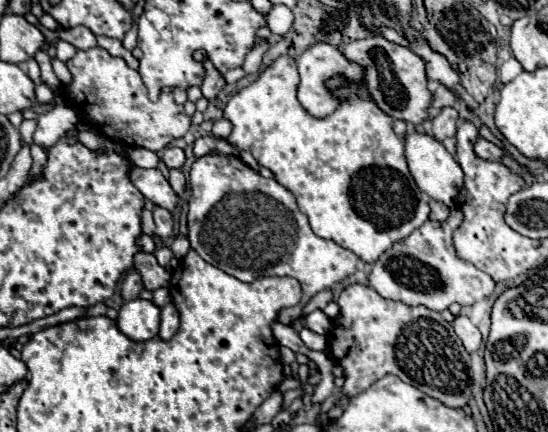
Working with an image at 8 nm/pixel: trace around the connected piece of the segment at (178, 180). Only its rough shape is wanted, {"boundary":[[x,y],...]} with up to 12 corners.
{"boundary":[[170,170],[168,182],[180,198],[186,194],[182,170]]}

